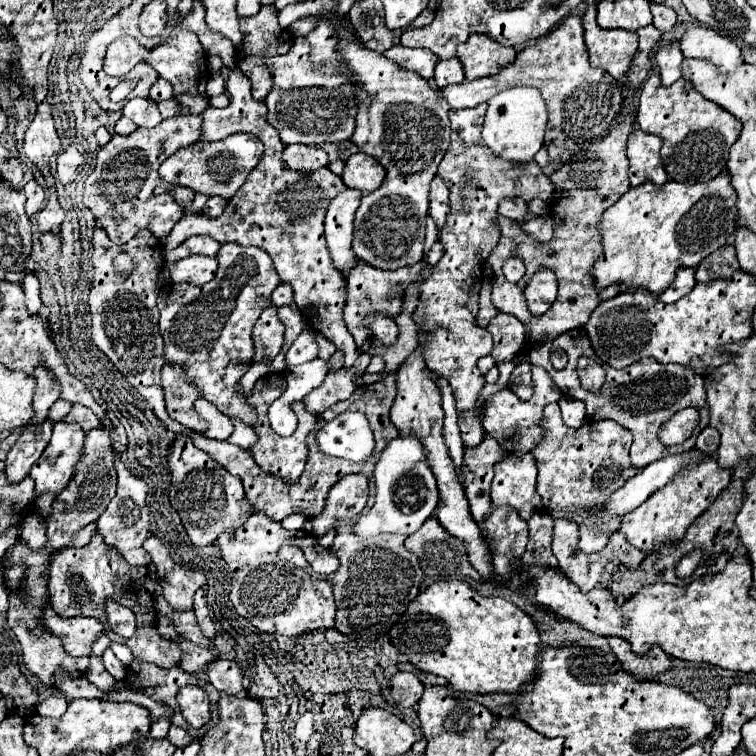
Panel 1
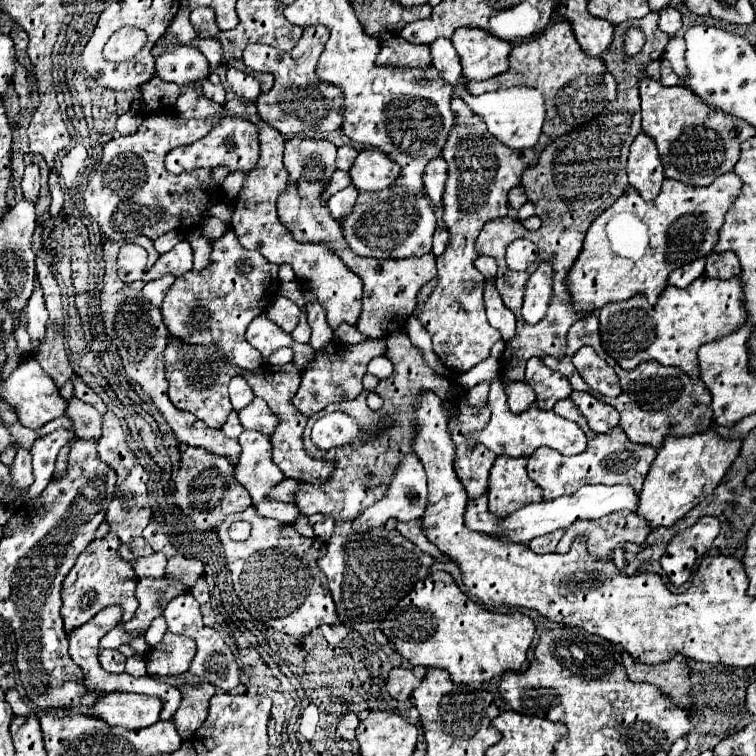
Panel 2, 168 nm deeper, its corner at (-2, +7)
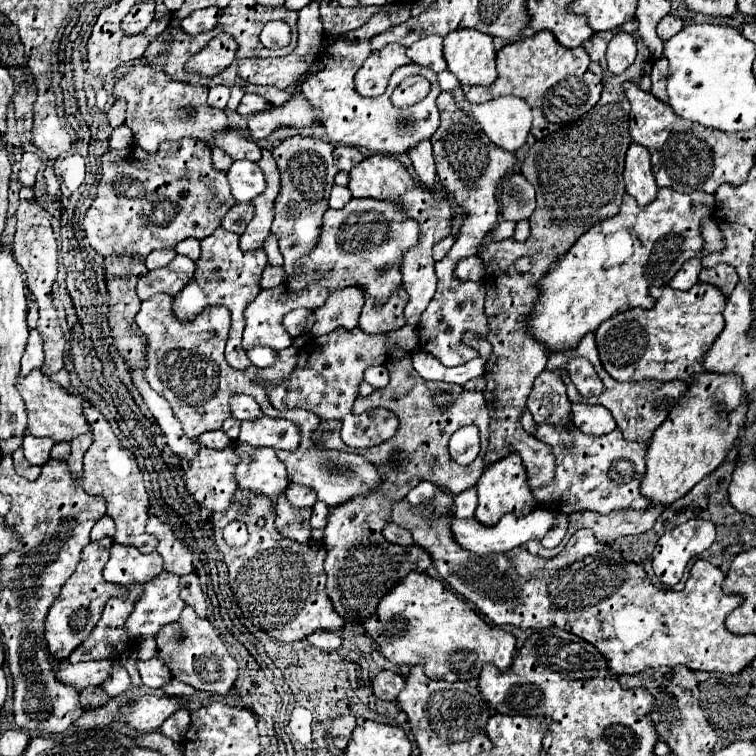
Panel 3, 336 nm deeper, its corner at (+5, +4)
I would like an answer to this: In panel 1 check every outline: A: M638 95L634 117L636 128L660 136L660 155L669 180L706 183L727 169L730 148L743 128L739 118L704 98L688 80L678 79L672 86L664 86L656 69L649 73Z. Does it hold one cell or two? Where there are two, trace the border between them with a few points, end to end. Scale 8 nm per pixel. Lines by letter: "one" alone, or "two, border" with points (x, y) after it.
A: one

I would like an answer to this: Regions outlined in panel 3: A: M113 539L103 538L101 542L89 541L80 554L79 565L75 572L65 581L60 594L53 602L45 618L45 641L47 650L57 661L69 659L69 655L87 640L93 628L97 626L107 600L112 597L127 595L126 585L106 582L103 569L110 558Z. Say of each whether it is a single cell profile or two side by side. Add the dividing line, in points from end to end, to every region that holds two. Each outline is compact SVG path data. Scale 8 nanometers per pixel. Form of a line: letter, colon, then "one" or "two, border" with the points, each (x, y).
A: one

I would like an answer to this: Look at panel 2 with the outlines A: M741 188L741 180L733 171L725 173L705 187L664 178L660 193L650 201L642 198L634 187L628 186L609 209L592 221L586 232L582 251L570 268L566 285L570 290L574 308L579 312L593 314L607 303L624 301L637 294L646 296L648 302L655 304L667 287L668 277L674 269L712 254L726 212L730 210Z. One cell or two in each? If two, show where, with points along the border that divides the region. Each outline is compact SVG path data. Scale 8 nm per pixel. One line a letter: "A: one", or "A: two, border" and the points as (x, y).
A: one

